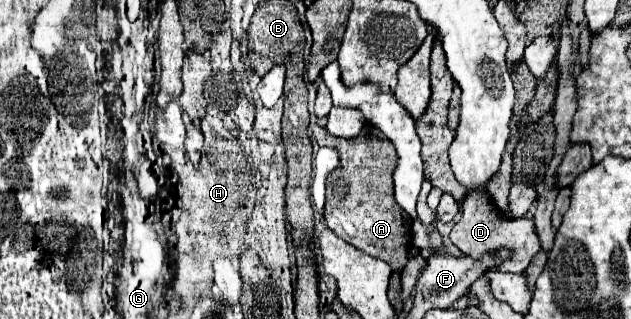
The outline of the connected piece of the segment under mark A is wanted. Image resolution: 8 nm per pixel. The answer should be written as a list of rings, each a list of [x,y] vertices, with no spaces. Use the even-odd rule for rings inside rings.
[[[314,127],[314,137],[318,145],[336,147],[340,151],[342,165],[332,171],[326,181],[326,209],[324,219],[328,227],[356,249],[386,261],[392,271],[402,271],[408,261],[410,241],[412,241],[412,219],[394,199],[394,169],[398,165],[398,155],[388,137],[380,137],[374,129],[366,127],[362,135],[354,139],[338,139],[326,133],[324,127]]]

